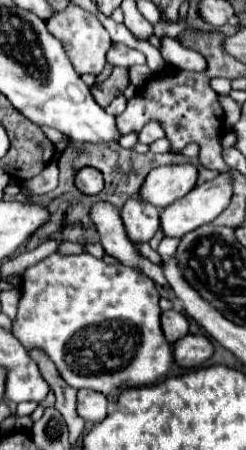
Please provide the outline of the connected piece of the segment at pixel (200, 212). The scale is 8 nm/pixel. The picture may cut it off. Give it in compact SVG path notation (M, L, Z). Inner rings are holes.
M218 175L214 181L196 185L188 195L160 211L160 227L166 237L182 237L198 225L214 221L230 203L230 177Z

